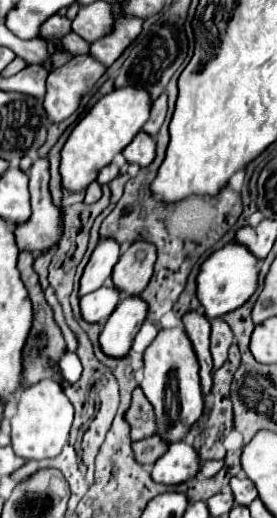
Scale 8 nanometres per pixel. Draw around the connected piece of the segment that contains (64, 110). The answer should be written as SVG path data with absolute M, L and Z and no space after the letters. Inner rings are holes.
M90 54L74 56L64 66L48 74L44 108L52 122L62 122L76 112L82 96L92 90L98 78L106 72L106 66Z

